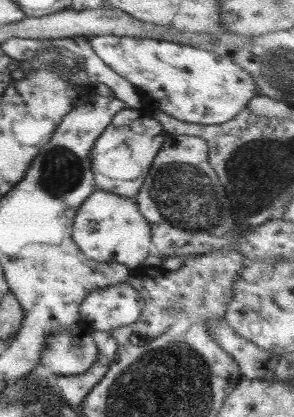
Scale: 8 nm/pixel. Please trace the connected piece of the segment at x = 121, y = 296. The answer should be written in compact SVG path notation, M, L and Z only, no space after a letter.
M125 281L95 289L81 302L81 324L89 332L109 332L113 328L135 323L144 309L141 294Z

